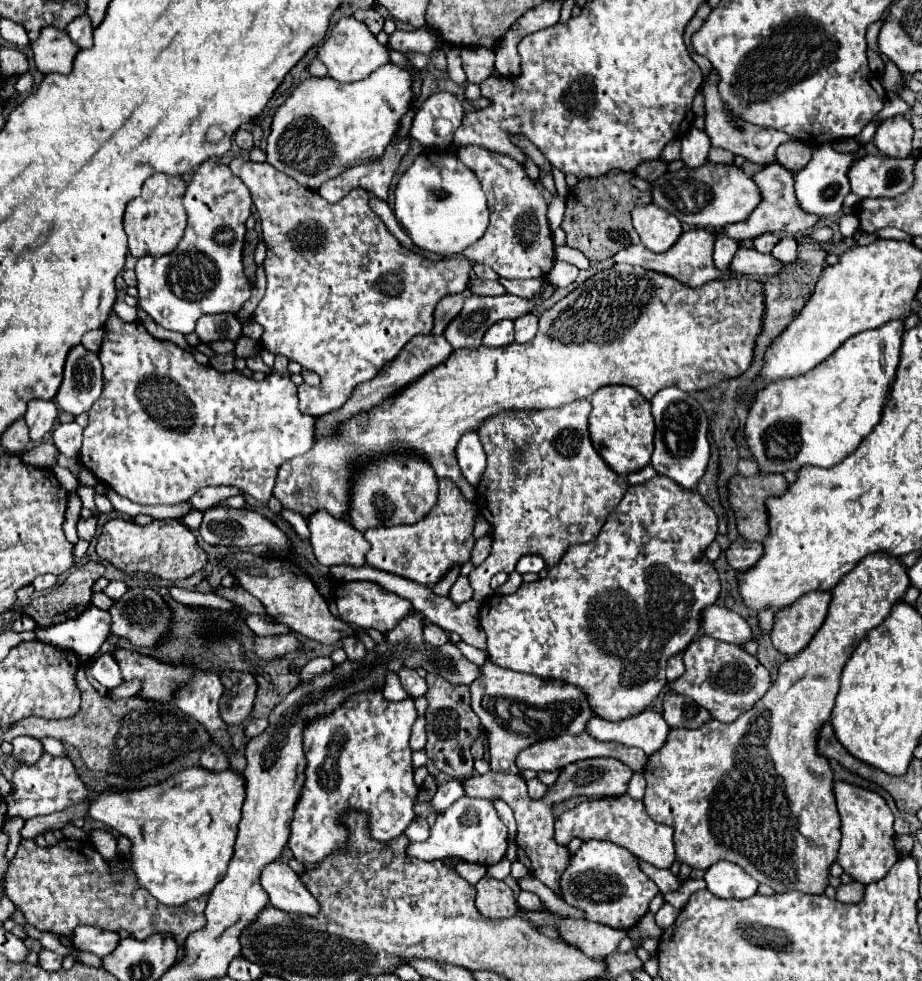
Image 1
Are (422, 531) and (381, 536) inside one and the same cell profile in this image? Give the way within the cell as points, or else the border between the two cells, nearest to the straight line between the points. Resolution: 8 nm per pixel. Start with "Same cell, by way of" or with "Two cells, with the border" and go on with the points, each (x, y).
Same cell, by way of (401, 531)

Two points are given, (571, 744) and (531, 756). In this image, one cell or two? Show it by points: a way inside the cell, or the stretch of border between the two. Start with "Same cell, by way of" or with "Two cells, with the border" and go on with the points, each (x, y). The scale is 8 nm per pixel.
Same cell, by way of (546, 751)

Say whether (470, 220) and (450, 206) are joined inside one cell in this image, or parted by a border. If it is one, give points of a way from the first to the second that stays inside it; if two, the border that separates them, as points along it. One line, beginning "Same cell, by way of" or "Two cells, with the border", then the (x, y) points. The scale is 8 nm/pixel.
Same cell, by way of (460, 213)

